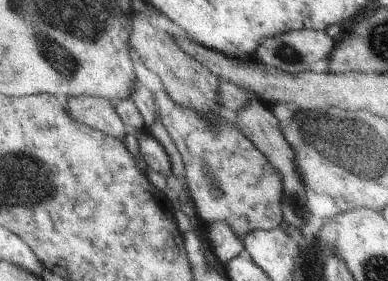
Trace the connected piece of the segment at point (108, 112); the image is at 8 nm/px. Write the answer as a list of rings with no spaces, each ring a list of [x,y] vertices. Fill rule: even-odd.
[[[91,95],[70,97],[66,106],[72,116],[75,116],[79,122],[99,129],[101,132],[107,133],[109,136],[123,139],[125,137],[125,133],[130,131],[130,129],[126,126],[126,121],[124,121],[123,117],[119,114],[117,105],[108,98],[92,97]]]

